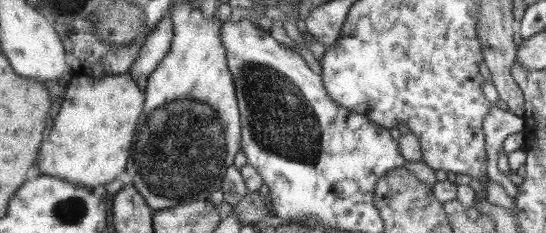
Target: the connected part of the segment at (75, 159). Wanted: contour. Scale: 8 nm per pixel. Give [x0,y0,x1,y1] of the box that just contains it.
[39,73,145,189]

